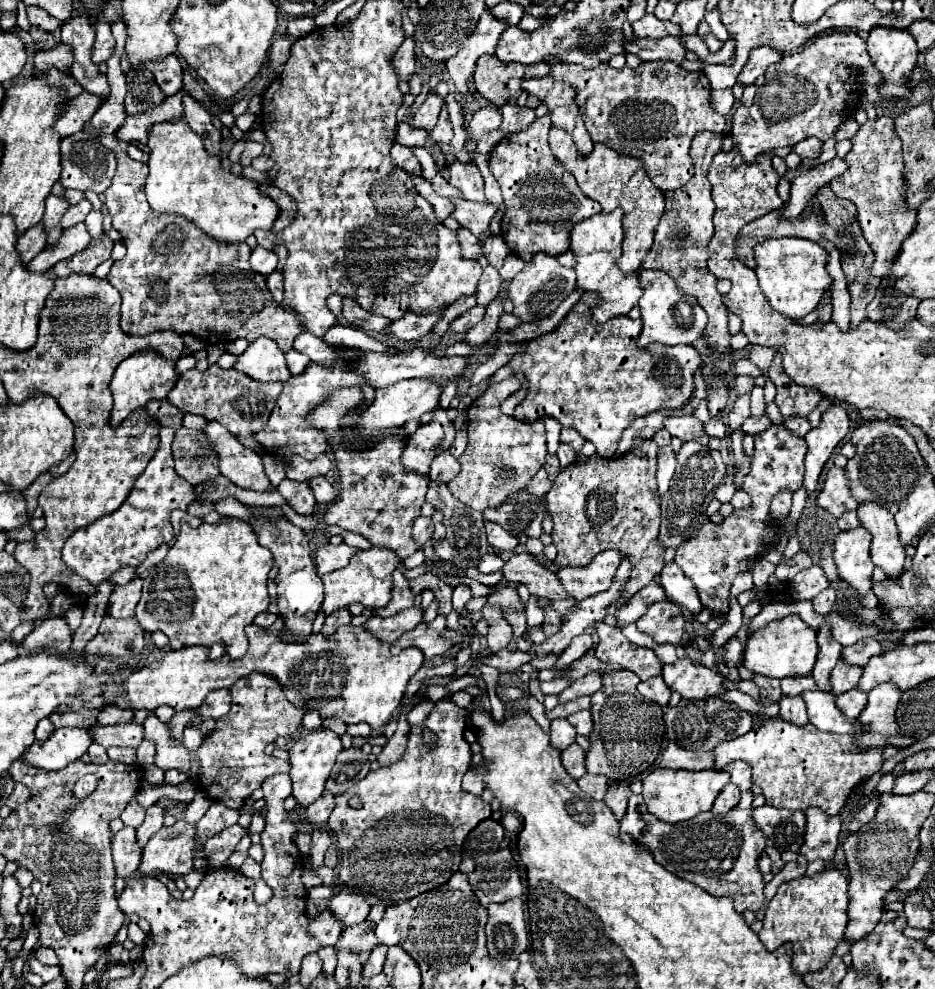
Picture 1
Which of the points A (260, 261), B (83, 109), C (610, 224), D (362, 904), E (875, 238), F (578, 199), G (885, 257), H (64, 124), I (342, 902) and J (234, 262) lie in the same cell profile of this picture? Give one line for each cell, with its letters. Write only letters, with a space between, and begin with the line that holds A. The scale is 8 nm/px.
A
B H
C
D I
E G
F
J

